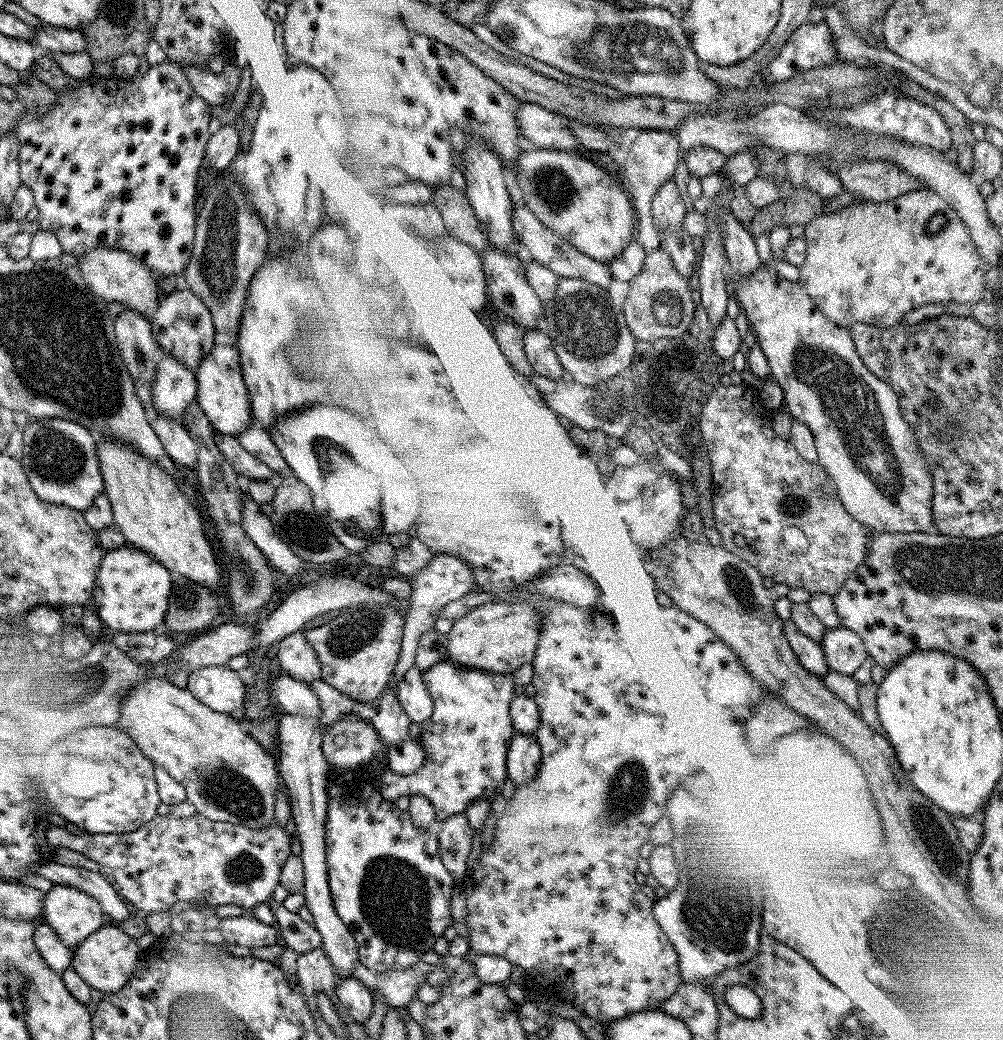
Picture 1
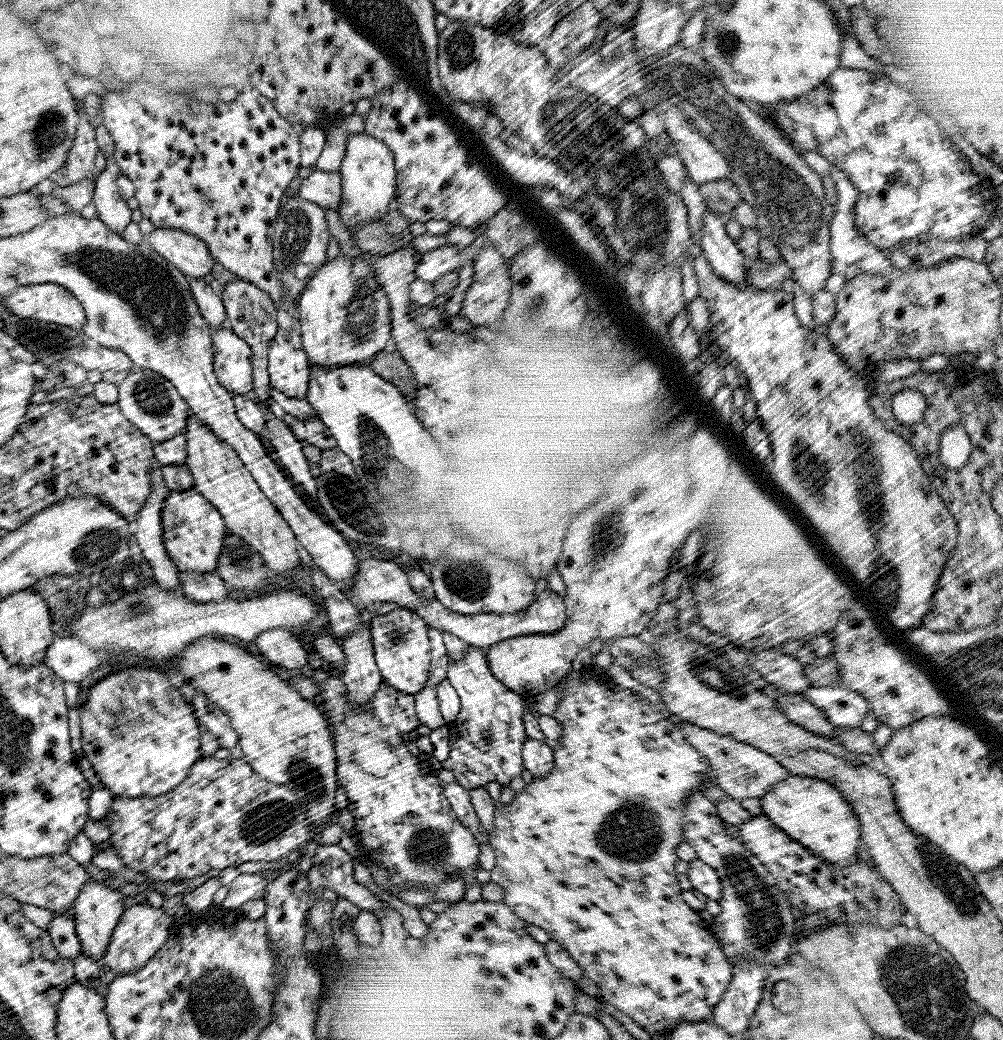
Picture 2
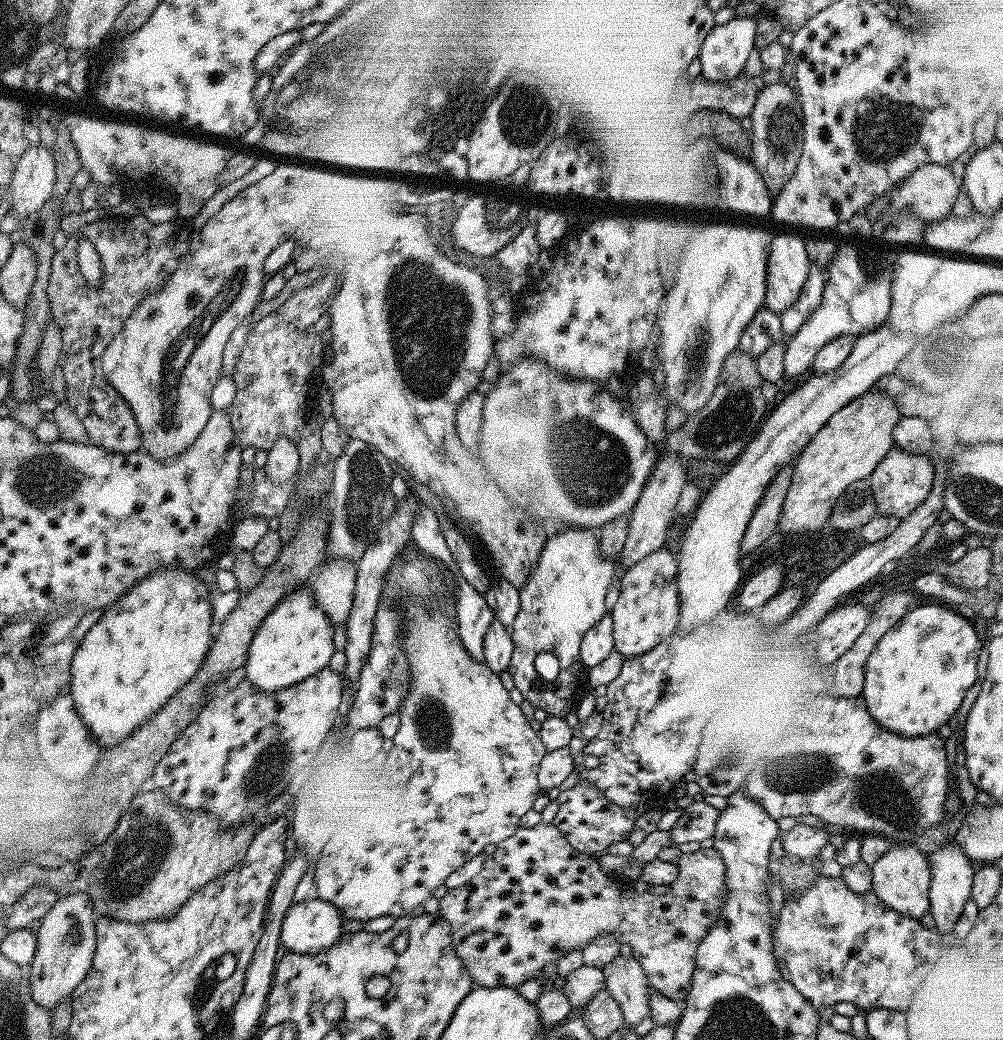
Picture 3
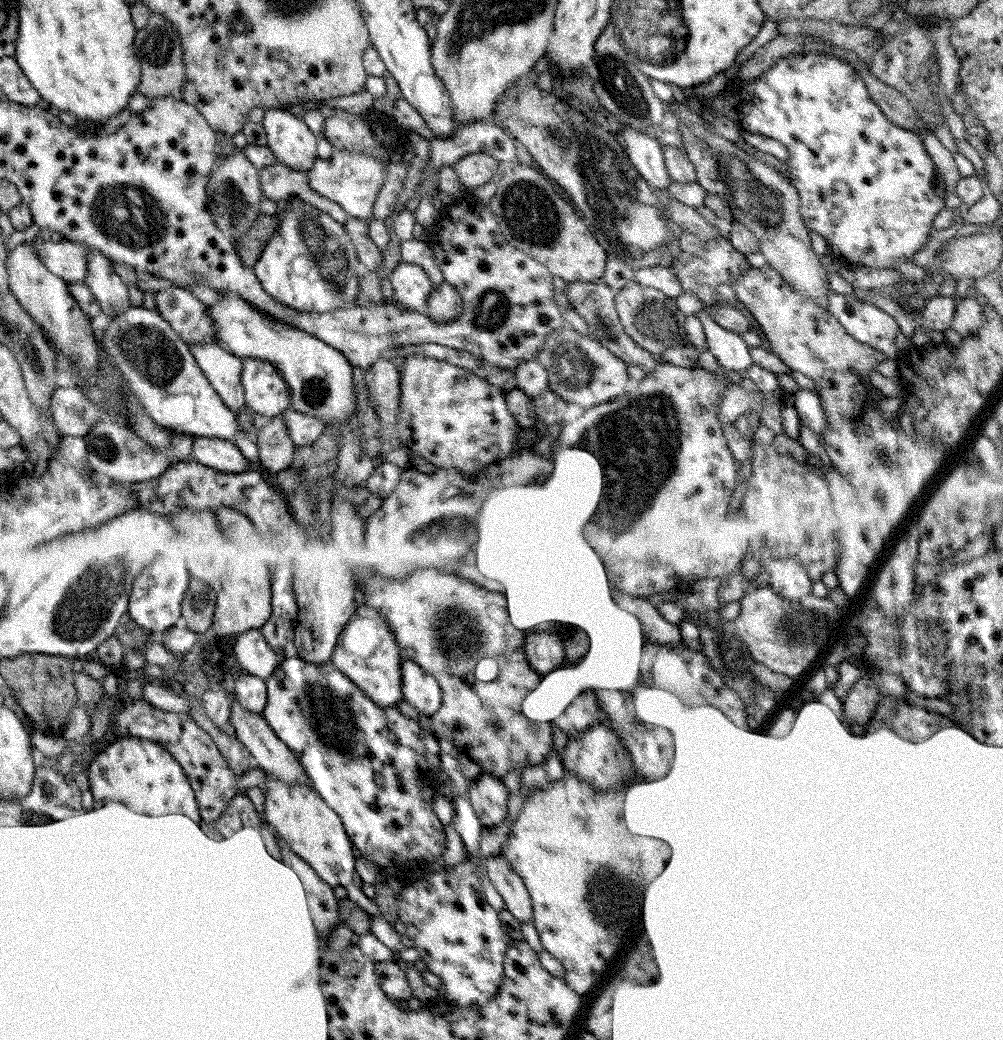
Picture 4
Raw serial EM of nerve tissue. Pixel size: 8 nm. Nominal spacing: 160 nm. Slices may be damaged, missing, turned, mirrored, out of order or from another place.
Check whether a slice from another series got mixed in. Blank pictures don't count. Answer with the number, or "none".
none

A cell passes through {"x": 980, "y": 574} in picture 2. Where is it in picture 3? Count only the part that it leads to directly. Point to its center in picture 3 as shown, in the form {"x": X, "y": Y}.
{"x": 135, "y": 260}

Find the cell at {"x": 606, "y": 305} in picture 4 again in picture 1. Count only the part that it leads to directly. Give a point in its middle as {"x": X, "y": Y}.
{"x": 564, "y": 259}

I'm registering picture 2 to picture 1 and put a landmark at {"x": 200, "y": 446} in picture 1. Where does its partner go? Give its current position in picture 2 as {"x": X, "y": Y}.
{"x": 260, "y": 405}

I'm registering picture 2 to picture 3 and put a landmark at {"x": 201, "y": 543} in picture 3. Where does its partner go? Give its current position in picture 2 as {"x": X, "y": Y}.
{"x": 898, "y": 708}

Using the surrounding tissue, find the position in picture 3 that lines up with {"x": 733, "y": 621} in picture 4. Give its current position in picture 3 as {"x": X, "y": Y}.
{"x": 343, "y": 488}

